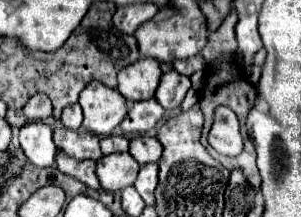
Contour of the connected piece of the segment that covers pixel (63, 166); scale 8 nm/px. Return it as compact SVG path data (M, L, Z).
M59 151L57 159L55 159L55 167L59 171L63 171L65 175L79 179L81 183L85 183L91 189L101 189L99 179L95 175L95 161L79 161L79 159L73 159L73 157L65 155L63 151Z

